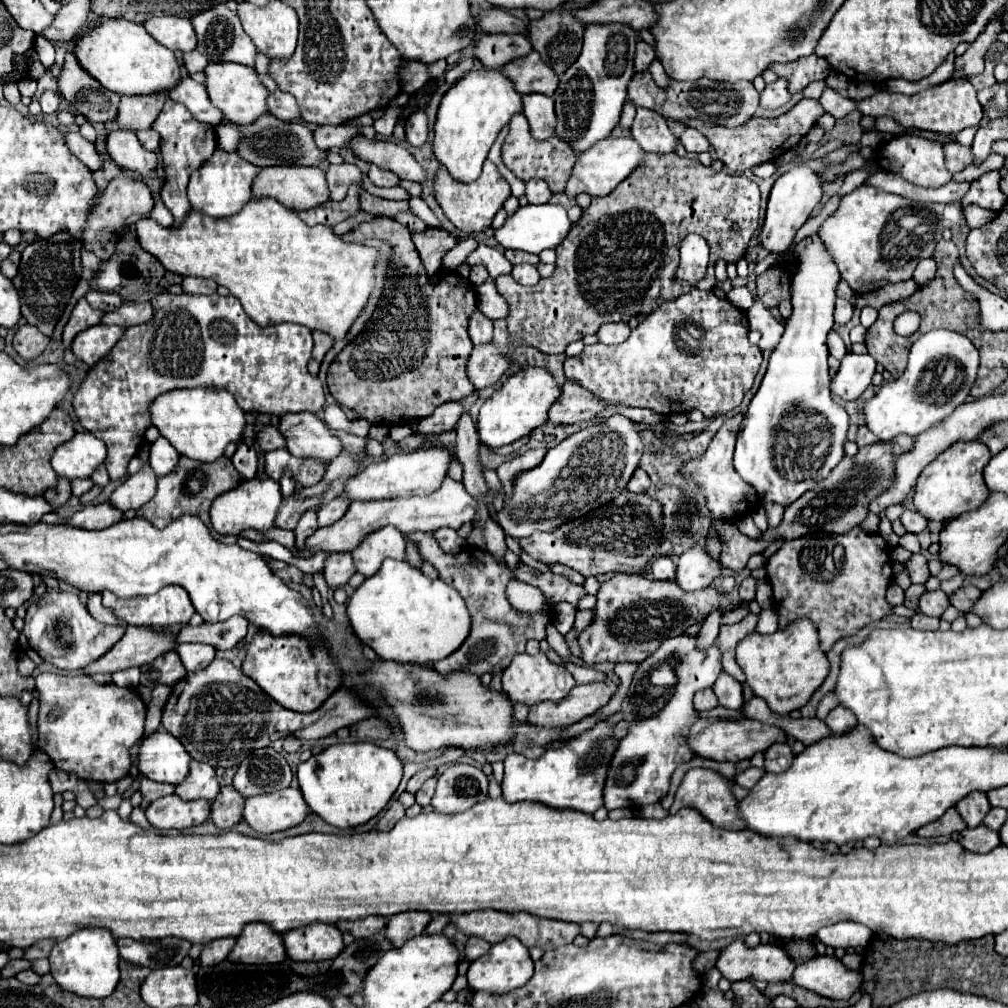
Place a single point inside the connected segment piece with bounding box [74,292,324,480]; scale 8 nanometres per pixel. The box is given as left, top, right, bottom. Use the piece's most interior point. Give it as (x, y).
(207, 343)

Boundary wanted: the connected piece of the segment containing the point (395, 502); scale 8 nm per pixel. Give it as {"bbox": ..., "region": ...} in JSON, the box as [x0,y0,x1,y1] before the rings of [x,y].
{"bbox":[306,468,502,552],"region":[[[484,468],[482,470],[484,480],[488,484],[488,492],[482,494],[480,498],[474,498],[466,492],[462,482],[456,482],[452,478],[444,478],[444,482],[440,484],[440,488],[428,496],[414,496],[414,498],[392,498],[392,500],[384,500],[384,502],[352,502],[350,508],[346,510],[346,514],[334,522],[332,526],[326,528],[318,528],[308,540],[306,540],[306,548],[312,548],[314,552],[318,550],[326,550],[326,552],[350,552],[354,550],[354,546],[358,546],[358,542],[370,534],[370,530],[378,530],[382,526],[396,526],[402,534],[412,534],[412,532],[436,532],[440,528],[454,528],[458,530],[462,524],[468,524],[474,520],[476,510],[480,504],[488,506],[490,496],[498,498],[502,492],[502,482],[496,474],[496,470],[492,468]]]}

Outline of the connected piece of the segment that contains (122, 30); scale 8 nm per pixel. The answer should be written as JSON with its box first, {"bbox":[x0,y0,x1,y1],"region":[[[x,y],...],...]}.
{"bbox":[74,18,182,96],"region":[[[102,18],[102,22],[94,30],[80,32],[74,38],[74,44],[76,44],[76,58],[80,60],[82,68],[86,68],[104,88],[120,96],[166,92],[172,90],[182,78],[180,64],[174,52],[158,44],[144,30],[144,26],[136,22]]]}

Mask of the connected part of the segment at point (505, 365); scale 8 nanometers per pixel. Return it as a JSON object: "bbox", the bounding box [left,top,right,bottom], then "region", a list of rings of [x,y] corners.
{"bbox":[466,342,514,390],"region":[[[494,342],[480,344],[480,346],[474,346],[474,350],[468,358],[468,364],[466,364],[466,372],[468,372],[468,378],[474,384],[474,388],[482,390],[482,388],[496,384],[500,380],[500,376],[506,370],[510,370],[512,362],[514,360],[510,356],[502,354]]]}

